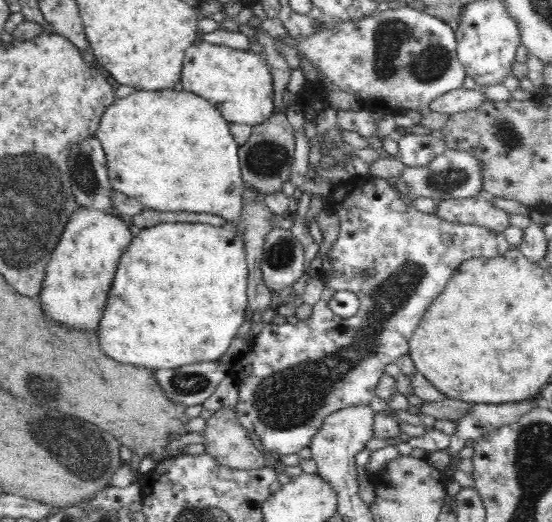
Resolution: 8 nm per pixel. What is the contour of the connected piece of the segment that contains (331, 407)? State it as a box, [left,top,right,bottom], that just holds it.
[231,176,510,455]

